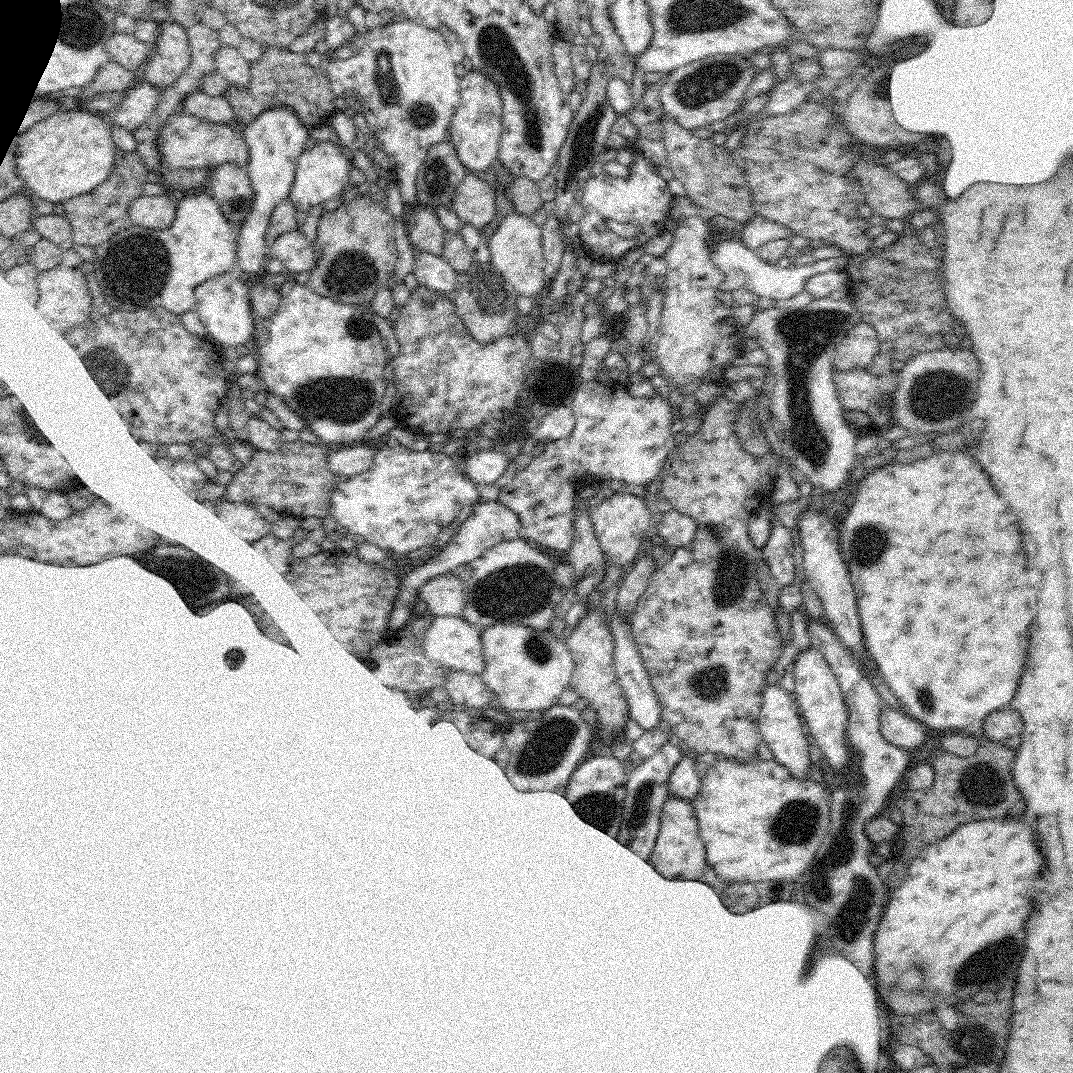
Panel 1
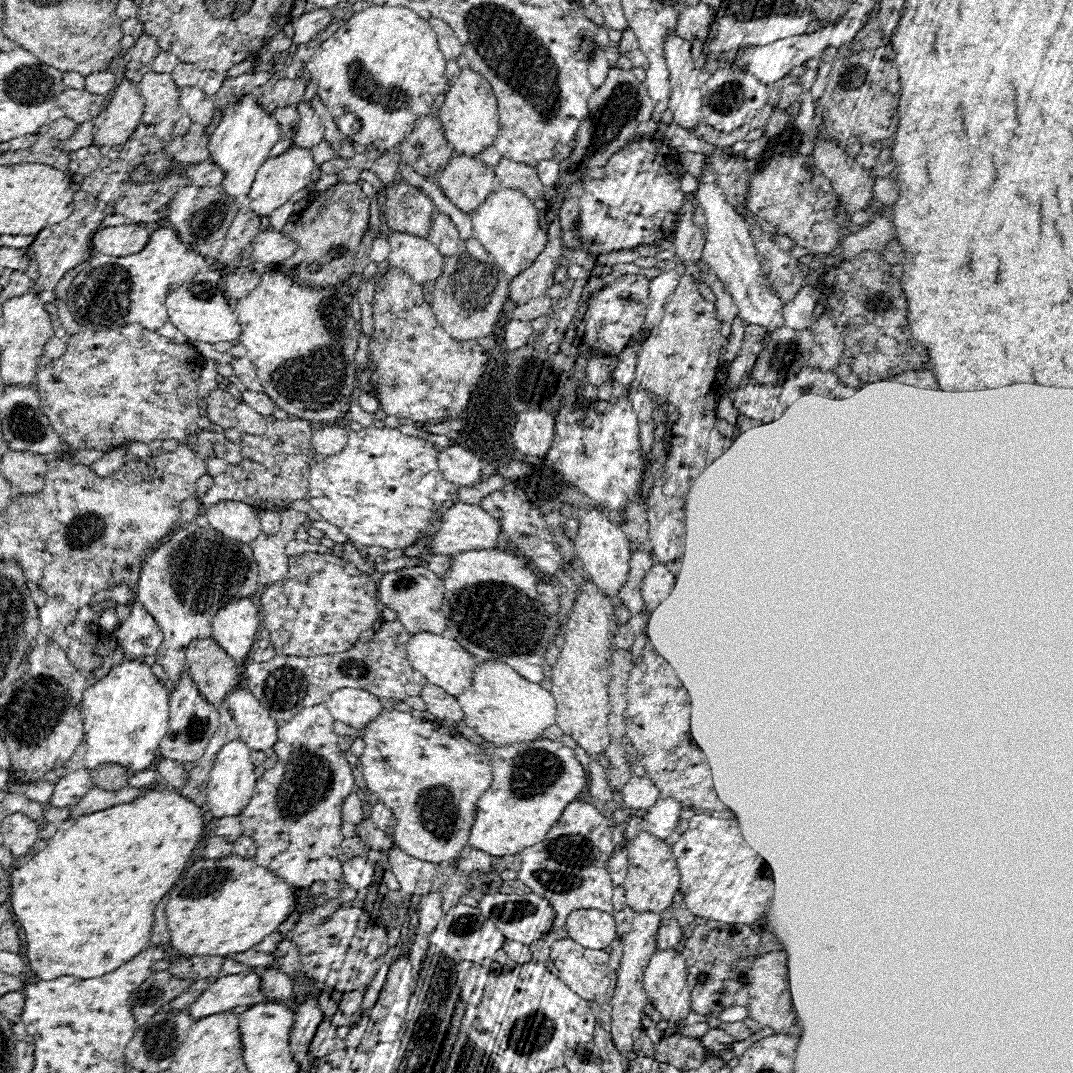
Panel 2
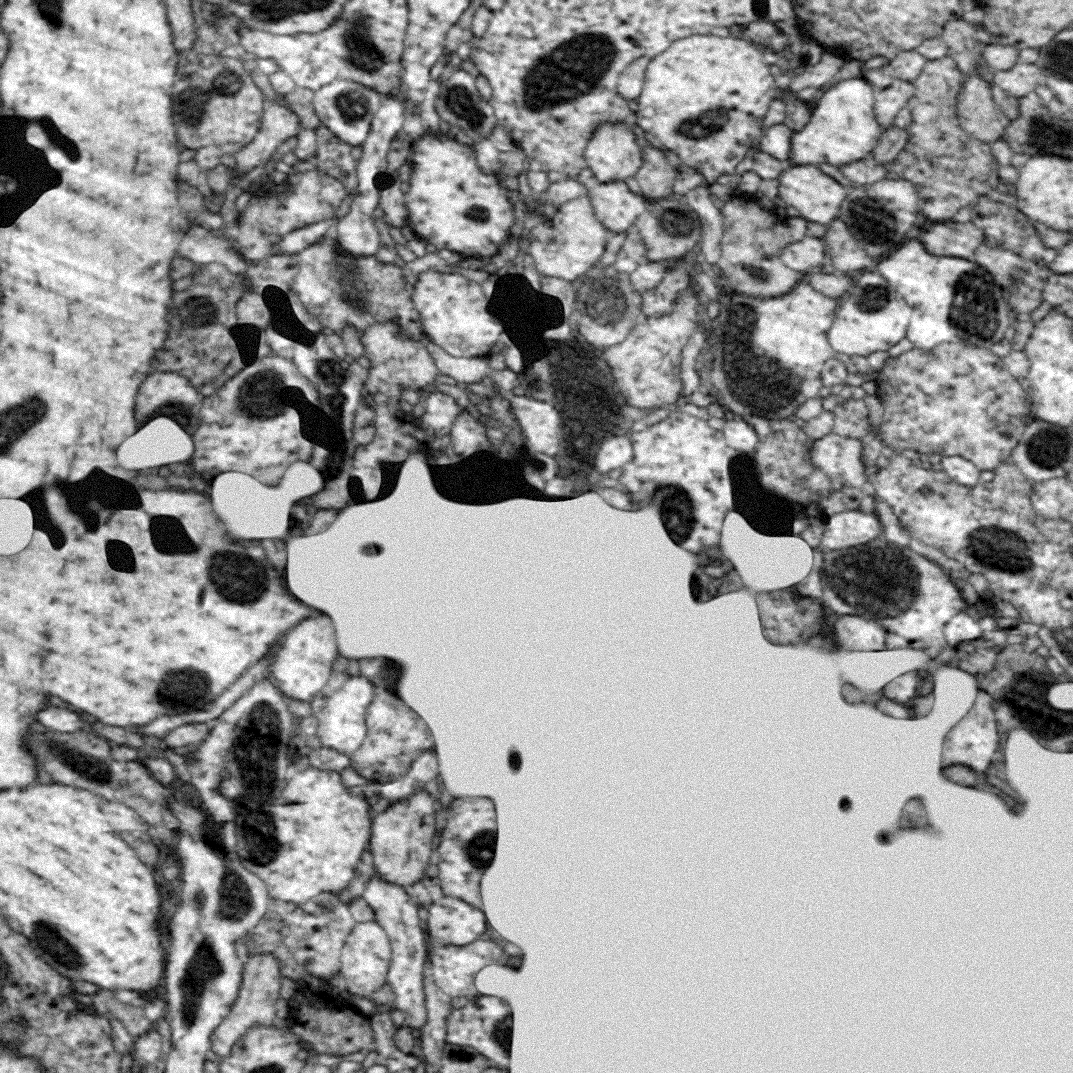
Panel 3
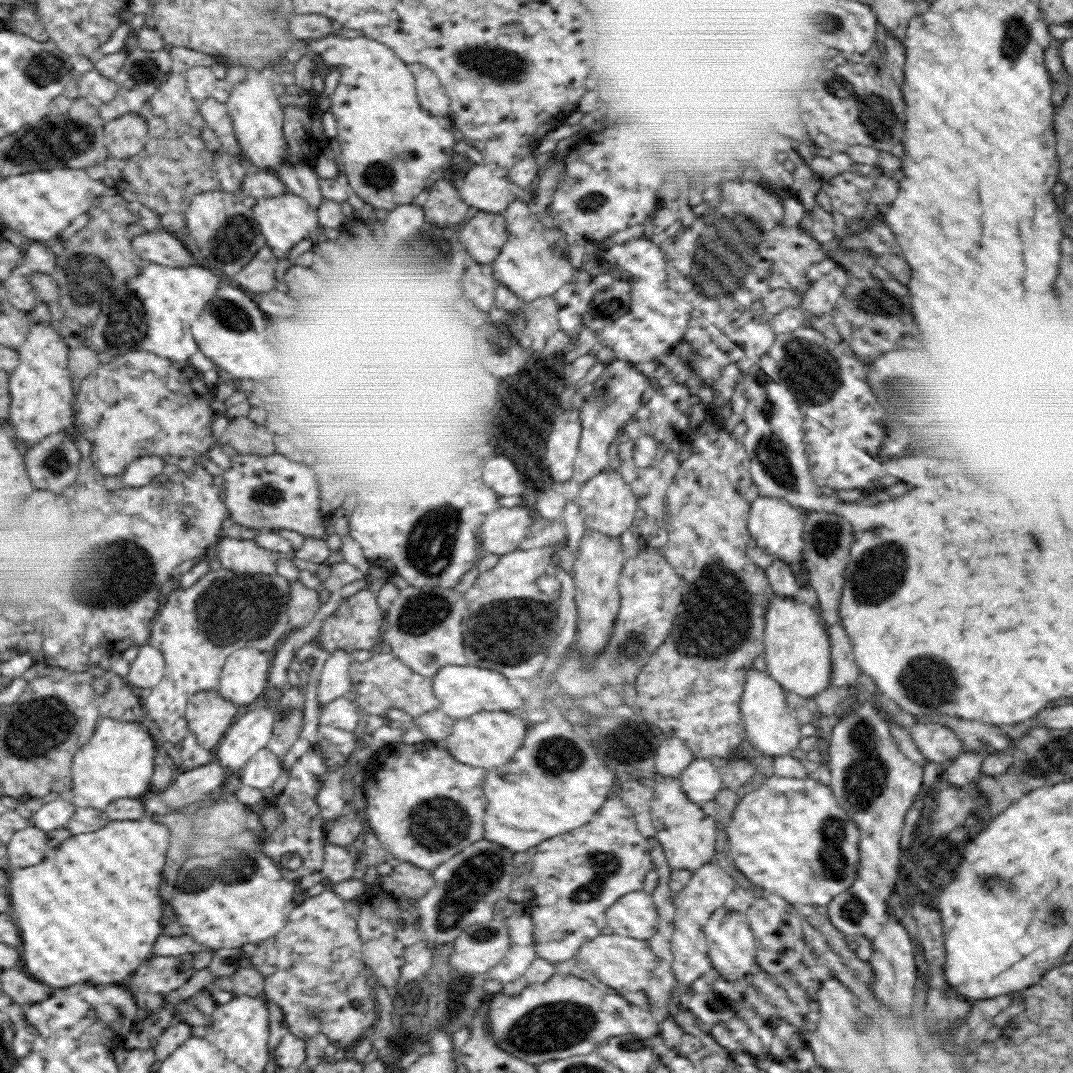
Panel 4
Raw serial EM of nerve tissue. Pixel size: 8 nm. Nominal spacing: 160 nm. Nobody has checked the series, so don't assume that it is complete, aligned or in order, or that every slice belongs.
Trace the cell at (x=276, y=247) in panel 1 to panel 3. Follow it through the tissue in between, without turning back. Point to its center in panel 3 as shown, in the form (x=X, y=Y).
(x=801, y=256)

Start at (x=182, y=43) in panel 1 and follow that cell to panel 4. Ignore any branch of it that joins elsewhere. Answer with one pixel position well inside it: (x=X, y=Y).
(x=124, y=138)

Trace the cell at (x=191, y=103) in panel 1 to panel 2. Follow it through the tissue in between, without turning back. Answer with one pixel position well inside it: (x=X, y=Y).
(x=188, y=148)

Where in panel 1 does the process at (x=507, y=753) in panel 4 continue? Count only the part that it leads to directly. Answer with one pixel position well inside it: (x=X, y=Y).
(x=527, y=668)

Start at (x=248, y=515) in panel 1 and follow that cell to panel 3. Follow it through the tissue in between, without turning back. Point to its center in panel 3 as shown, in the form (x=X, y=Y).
(x=848, y=528)

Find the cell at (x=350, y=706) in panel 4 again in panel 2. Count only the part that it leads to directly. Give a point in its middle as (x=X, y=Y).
(x=354, y=707)

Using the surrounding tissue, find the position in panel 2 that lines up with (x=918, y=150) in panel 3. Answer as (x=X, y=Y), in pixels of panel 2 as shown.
(x=172, y=164)

